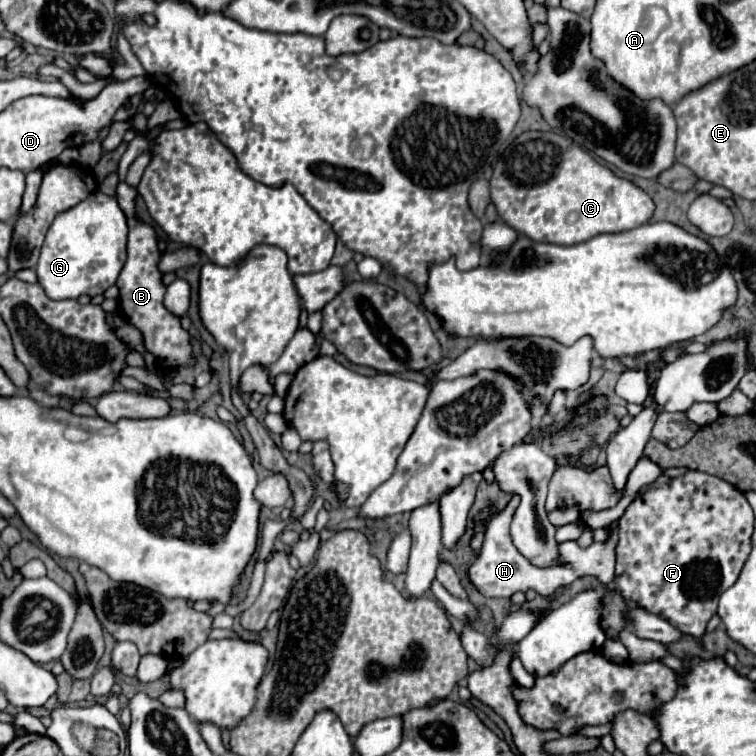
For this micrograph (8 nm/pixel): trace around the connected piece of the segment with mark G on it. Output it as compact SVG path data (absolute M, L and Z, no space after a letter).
M101 191L91 193L85 201L59 213L41 247L37 271L37 283L45 289L49 299L77 299L81 295L101 295L115 285L119 271L125 265L127 253L127 217L115 197Z

